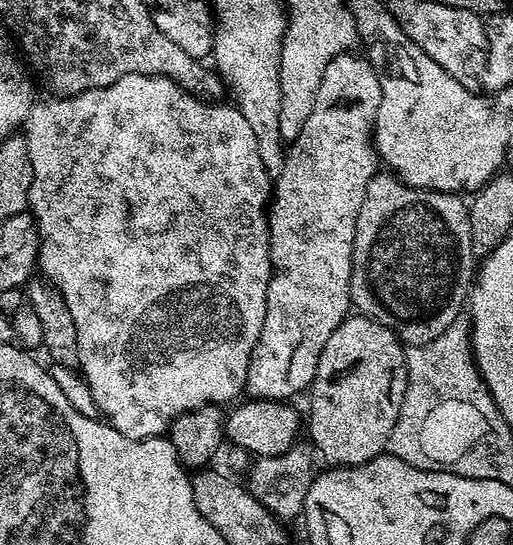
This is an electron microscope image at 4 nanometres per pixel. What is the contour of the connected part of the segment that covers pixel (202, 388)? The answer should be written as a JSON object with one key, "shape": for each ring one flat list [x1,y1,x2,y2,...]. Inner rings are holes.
{"shape":[[127,74,127,75,126,75,126,76,122,76,122,77,121,77,121,78,119,78,119,79,118,79,118,80,114,80,114,84,110,84,110,85,109,85,109,86,103,86,103,87,102,87,102,88,94,88,94,89,93,89,93,90,87,90,87,91,86,91,86,92,82,92,82,93,81,93,81,94,69,94,69,95,67,95,67,96,52,96,52,97,49,97,49,99,50,99,50,100,49,100,49,102,40,102,40,101,37,101,37,102,36,102,36,103,35,103,35,105,33,105,33,108,32,108,32,111,31,111,31,112,29,112,29,114,28,114,28,121,27,121,27,123,26,123,26,125,25,125,25,126,24,126,24,127,23,127,23,130,22,130,22,136,23,136,23,138,25,138,25,140,26,140,26,141,27,141,27,142,28,142,28,155,29,155,29,156,30,156,30,168,31,168,31,169,32,169,32,183,31,183,31,184,30,184,30,188,29,188,29,189,28,189,28,210,29,210,29,211,30,211,30,213,31,213,31,215,32,215,32,217,33,217,33,218,35,218,35,220,36,220,36,227,37,227,37,228,38,228,38,232,39,232,39,233,40,233,40,256,39,256,39,259,38,259,38,270,39,270,39,273,40,273,40,274,41,274,41,275,43,275,43,277,45,277,45,278,47,278,47,279,48,279,48,281,50,281,50,282,53,282,53,283,54,283,54,284,55,284,55,285,56,285,56,287,57,287,57,288,58,288,58,292,62,292,62,297,63,297,63,298,65,298,65,300,66,300,66,305,68,305,68,306,69,306,69,308,70,308,70,312,71,312,71,313,72,313,72,315,74,315,74,324,75,324,75,325,76,325,76,326,77,326,77,328,78,328,78,356,79,356,79,357,80,357,80,364,79,364,79,369,80,369,80,370,81,370,81,371,82,371,82,373,83,373,83,375,84,375,84,379,85,379,85,380,87,380,87,381,88,381,88,387,89,387,89,388,90,388,90,392,94,392,94,400,95,400,95,401,96,401,96,406,97,406,97,409,98,409,98,410,99,410,99,413,100,413,100,414,101,414,101,415,103,415,103,417,104,417,104,418,105,418,105,419,106,419,106,421,107,421,107,423,108,423,108,425,110,425,110,426,112,426,112,427,113,427,113,428,114,428,114,429,116,429,116,430,117,430,117,431,118,431,118,432,122,432,122,436,126,436,126,437,127,437,127,438,133,438,133,439,134,439,134,440,138,440,138,441,139,441,139,442,145,442,145,440,146,440,146,439,148,439,148,438,158,438,158,437,161,437,161,436,164,436,164,435,167,435,167,434,168,434,168,433,169,433,169,430,170,430,170,427,171,427,171,425,172,425,172,422,173,422,173,421,174,421,174,420,175,420,175,418,177,418,177,417,178,417,178,416,179,416,179,414,185,414,185,413,186,413,186,412,190,412,190,411,191,411,191,410,193,410,193,409,194,409,194,408,198,408,198,407,199,407,199,406,206,406,206,405,209,405,209,404,225,404,225,403,224,403,224,402,228,402,228,401,229,401,229,402,228,402,228,403,231,403,231,402,232,402,232,401,233,401,233,400,236,400,236,399,232,399,232,400,231,400,231,398,236,398,236,397,238,397,238,396,239,396,239,394,240,394,240,393,241,393,241,394,242,394,242,395,243,395,243,394,244,394,244,393,245,393,245,390,246,390,246,387,247,387,247,385,248,385,248,365,249,365,249,364,250,364,250,360,251,360,251,359,252,359,252,353,253,353,253,352,254,352,254,348,255,348,255,347,256,347,256,345,257,345,257,344,258,344,258,336,259,336,259,335,260,335,260,333,261,333,261,332,262,332,262,320,266,320,266,292,267,292,267,291,268,291,268,285,269,285,269,284,270,284,270,280,271,280,271,279,272,279,272,261,271,261,271,260,270,260,270,252,269,252,269,251,268,251,268,208,269,208,269,205,270,205,270,199,271,199,271,196,272,196,272,192,273,192,273,189,274,189,274,178,273,178,273,175,271,175,271,174,269,174,269,172,268,172,268,169,267,169,267,168,266,168,266,164,262,164,262,156,261,156,261,155,260,155,260,154,259,154,259,152,258,152,258,139,256,139,256,138,255,138,255,137,254,137,254,132,253,132,253,130,251,130,251,129,250,129,250,124,249,124,249,123,248,123,248,122,247,122,247,121,246,121,246,116,242,116,242,112,241,112,241,111,240,111,240,109,239,109,239,108,237,108,237,107,236,107,236,106,235,106,235,105,232,105,232,104,229,104,229,106,220,106,220,105,224,105,224,104,213,104,213,103,212,103,212,102,211,102,211,101,208,101,208,100,201,100,201,99,199,99,199,98,197,98,197,97,196,97,196,95,194,95,194,94,191,94,191,92,189,92,189,91,188,91,188,90,183,90,183,89,182,89,182,87,181,87,181,86,179,86,179,85,178,85,178,84,177,84,177,82,175,82,175,81,174,81,174,80,170,80,170,79,169,79,169,78,163,78,163,77,162,77,162,76,158,76,158,75,157,75,157,74,155,74,155,75,154,75,154,76,142,76,142,75,141,75,141,74]]}

